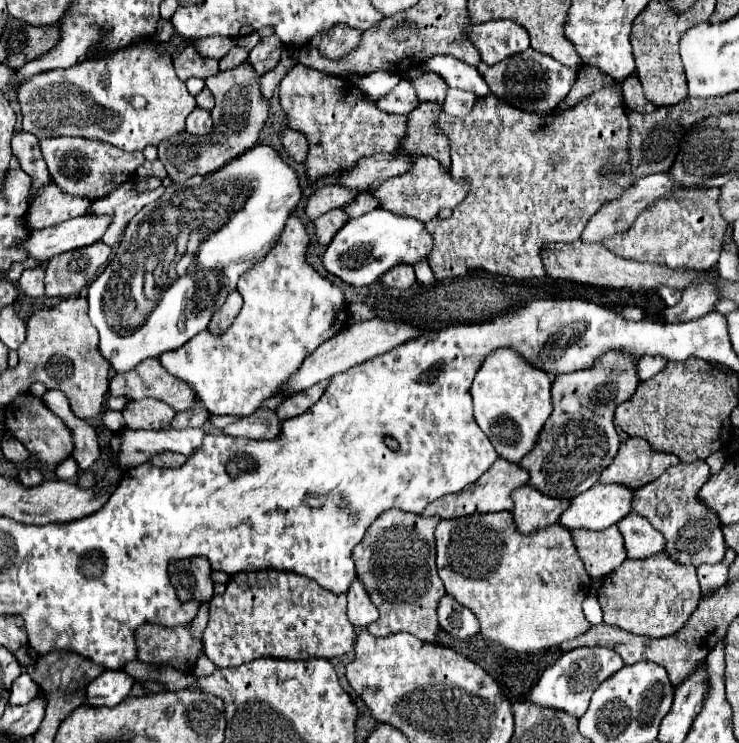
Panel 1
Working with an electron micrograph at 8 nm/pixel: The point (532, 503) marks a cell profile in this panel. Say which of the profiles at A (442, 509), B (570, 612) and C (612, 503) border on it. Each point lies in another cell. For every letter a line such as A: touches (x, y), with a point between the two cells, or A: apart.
A: touches (512, 495)
B: touches (532, 531)
C: touches (564, 511)

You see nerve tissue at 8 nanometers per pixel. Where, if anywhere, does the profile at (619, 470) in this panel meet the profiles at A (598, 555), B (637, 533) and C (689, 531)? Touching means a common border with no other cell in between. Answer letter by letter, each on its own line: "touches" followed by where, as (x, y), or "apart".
A: apart
B: apart
C: touches (658, 477)

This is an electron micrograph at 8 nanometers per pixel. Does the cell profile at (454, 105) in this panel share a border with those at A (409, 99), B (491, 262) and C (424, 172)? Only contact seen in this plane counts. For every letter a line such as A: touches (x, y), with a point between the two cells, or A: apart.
A: apart
B: touches (462, 115)
C: apart

